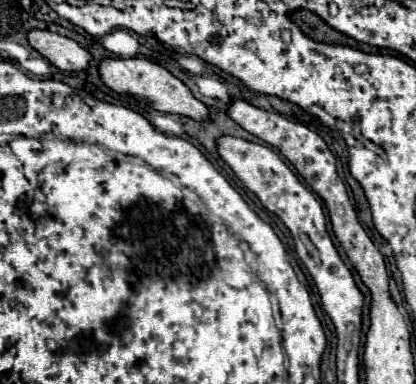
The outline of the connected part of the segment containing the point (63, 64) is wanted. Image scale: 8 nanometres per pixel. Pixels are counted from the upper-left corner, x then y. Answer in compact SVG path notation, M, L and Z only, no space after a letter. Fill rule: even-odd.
M32 29L26 33L26 41L32 49L36 49L42 57L46 57L62 71L82 71L90 63L90 53L86 49L58 33Z

